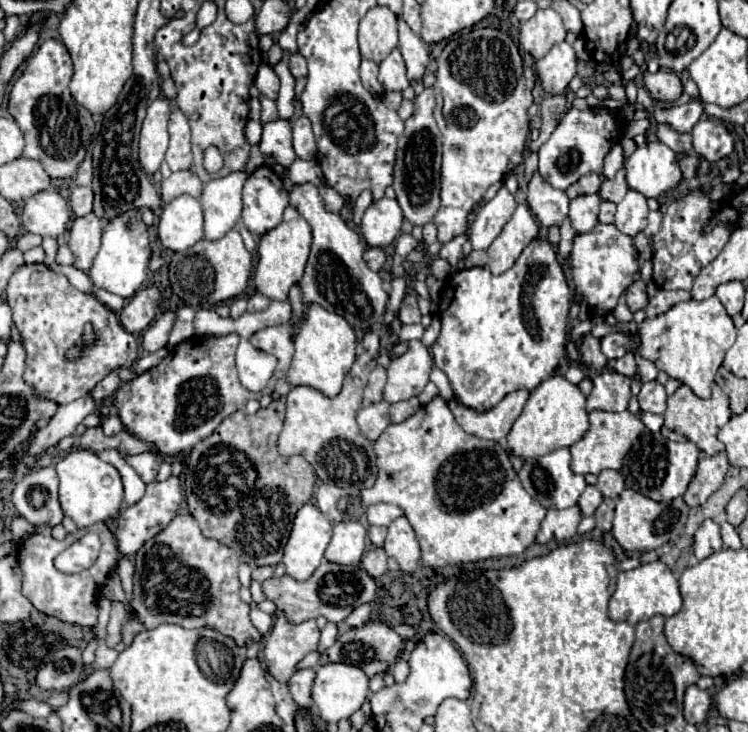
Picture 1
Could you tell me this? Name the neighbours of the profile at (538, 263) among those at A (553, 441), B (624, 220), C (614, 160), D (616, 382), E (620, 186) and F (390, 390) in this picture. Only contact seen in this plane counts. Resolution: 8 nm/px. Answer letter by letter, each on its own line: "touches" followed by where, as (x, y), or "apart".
A: touches (543, 380)
B: apart
C: apart
D: apart
E: apart
F: touches (431, 358)

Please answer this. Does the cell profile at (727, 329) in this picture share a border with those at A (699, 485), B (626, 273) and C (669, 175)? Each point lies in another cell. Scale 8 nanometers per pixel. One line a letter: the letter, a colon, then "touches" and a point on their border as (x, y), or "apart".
A: apart
B: apart
C: apart

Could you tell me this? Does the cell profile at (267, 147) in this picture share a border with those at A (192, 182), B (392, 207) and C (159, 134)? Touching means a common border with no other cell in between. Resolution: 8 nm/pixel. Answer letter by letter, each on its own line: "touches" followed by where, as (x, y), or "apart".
A: apart
B: apart
C: apart

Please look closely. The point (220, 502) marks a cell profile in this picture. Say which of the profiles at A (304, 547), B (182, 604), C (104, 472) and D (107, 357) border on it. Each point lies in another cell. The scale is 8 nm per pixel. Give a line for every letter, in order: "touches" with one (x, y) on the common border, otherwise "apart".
A: touches (291, 529)
B: touches (213, 538)
C: apart
D: apart

